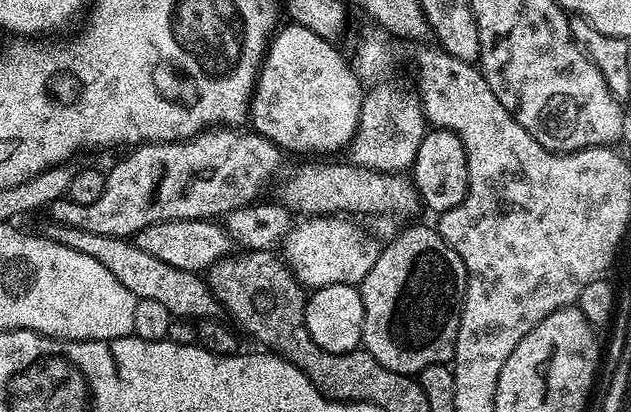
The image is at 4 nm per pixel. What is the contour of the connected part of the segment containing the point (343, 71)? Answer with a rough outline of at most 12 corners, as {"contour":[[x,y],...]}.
{"contour":[[284,26],[249,121],[283,151],[330,156],[363,83],[335,43]]}

